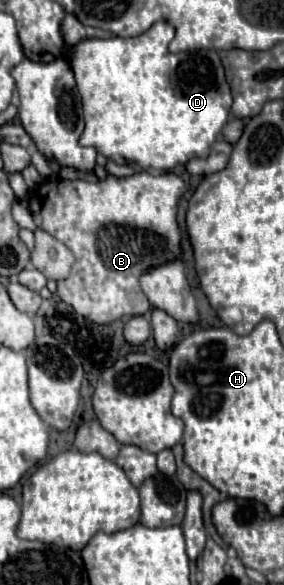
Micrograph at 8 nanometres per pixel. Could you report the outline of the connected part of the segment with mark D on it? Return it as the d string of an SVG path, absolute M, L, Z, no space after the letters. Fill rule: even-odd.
M156 22L148 32L134 36L134 38L108 38L108 40L100 40L100 38L86 38L82 42L78 42L74 46L72 58L70 58L70 66L74 70L76 76L76 88L82 96L82 110L84 110L84 122L86 128L80 136L80 144L82 146L92 146L96 148L100 154L104 154L108 160L114 160L116 164L138 164L140 168L156 168L156 170L172 170L176 164L186 164L192 158L202 158L210 154L210 146L214 144L216 136L220 134L222 126L228 120L228 112L230 112L230 104L232 104L232 94L230 88L226 84L224 78L224 68L220 62L220 56L214 50L200 50L200 52L180 52L180 54L170 54L168 52L168 44L174 36L174 28L168 22Z

